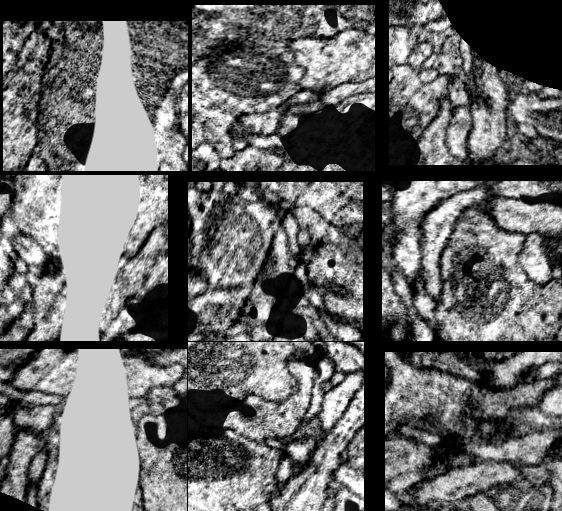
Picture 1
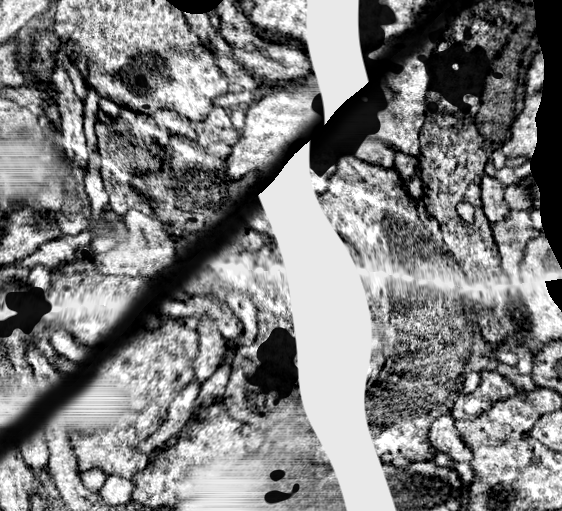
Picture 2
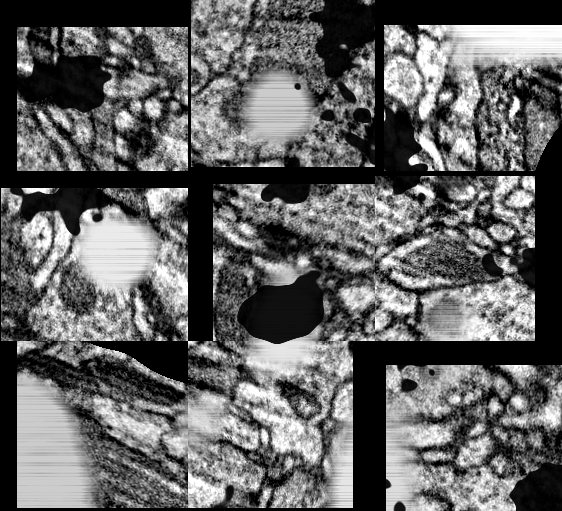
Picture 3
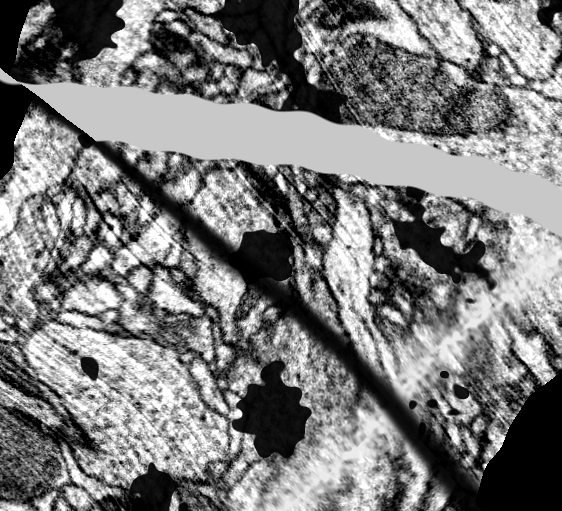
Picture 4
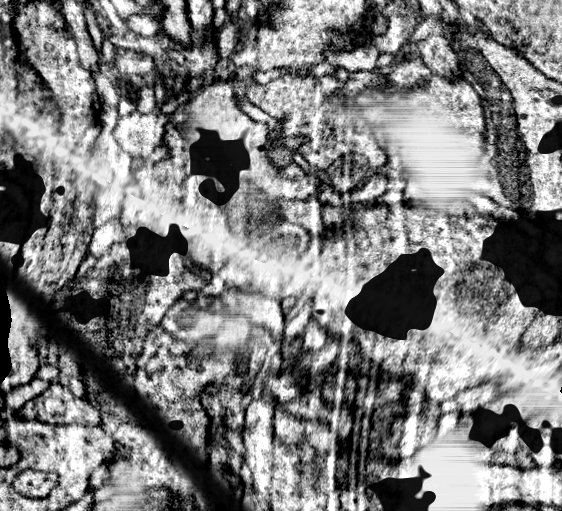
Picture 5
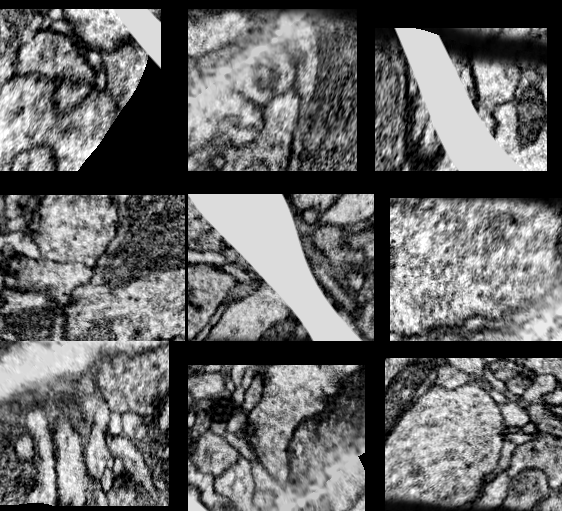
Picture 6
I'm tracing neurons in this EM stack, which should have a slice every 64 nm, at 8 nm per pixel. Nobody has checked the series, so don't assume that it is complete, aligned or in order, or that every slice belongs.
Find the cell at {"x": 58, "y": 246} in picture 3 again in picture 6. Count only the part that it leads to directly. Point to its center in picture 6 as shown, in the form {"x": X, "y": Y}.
{"x": 96, "y": 457}

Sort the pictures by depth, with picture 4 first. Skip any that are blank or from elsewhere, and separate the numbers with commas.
4, 6, 5, 3, 2, 1

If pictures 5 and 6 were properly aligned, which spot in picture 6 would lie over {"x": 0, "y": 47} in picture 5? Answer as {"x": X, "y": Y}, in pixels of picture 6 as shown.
{"x": 334, "y": 398}

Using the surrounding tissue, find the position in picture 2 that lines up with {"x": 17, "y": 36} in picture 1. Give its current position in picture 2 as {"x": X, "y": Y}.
{"x": 511, "y": 327}

